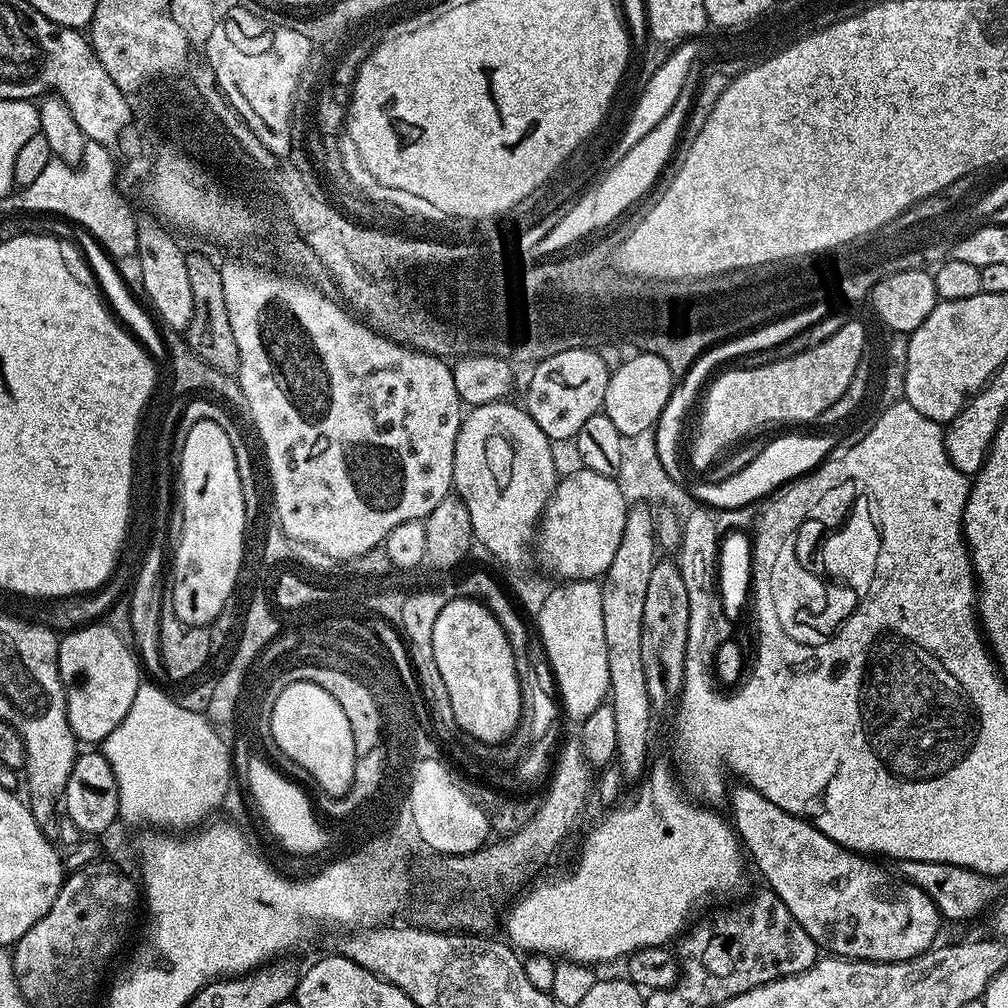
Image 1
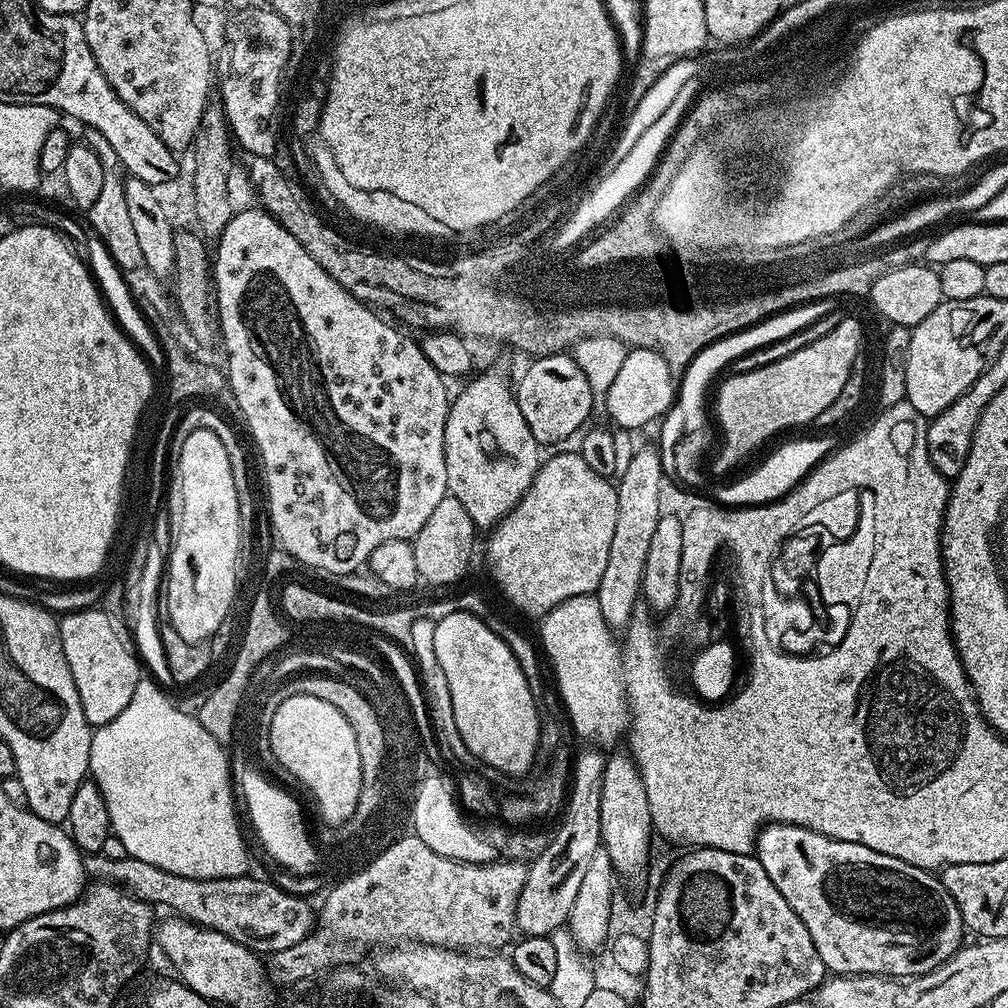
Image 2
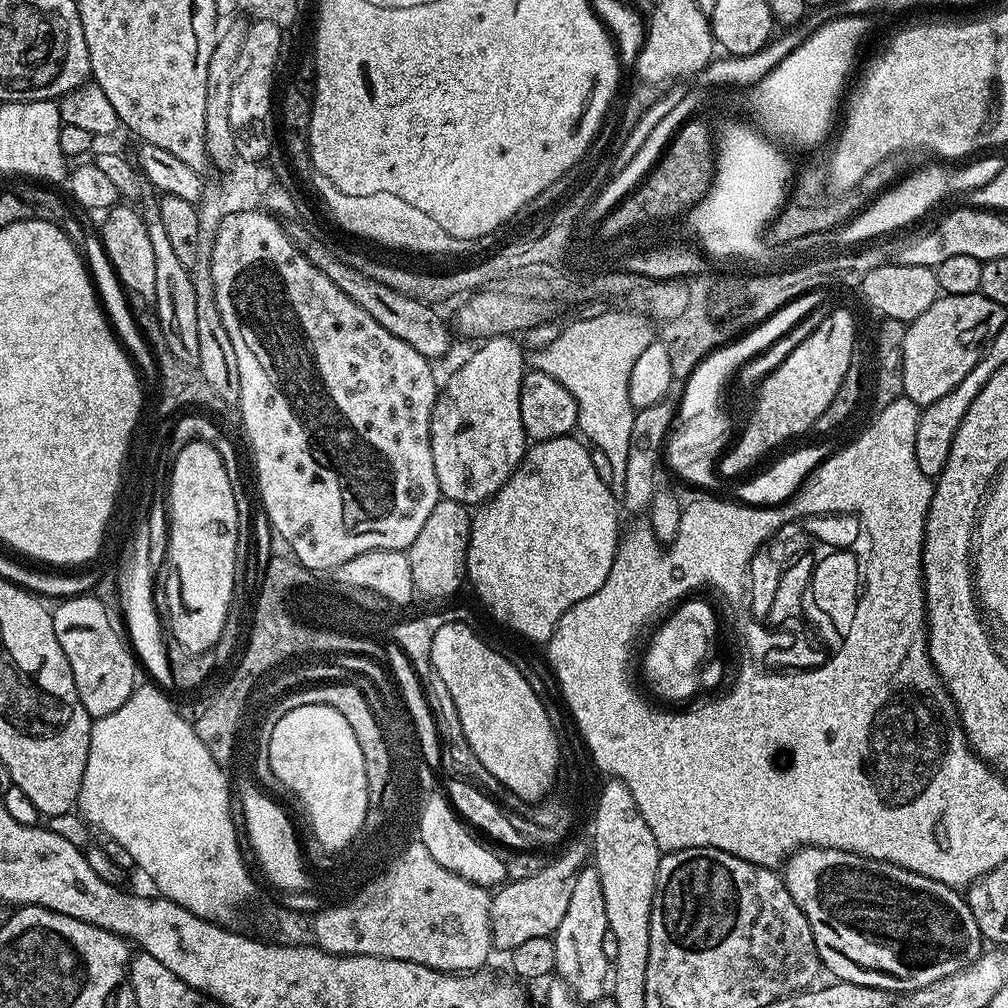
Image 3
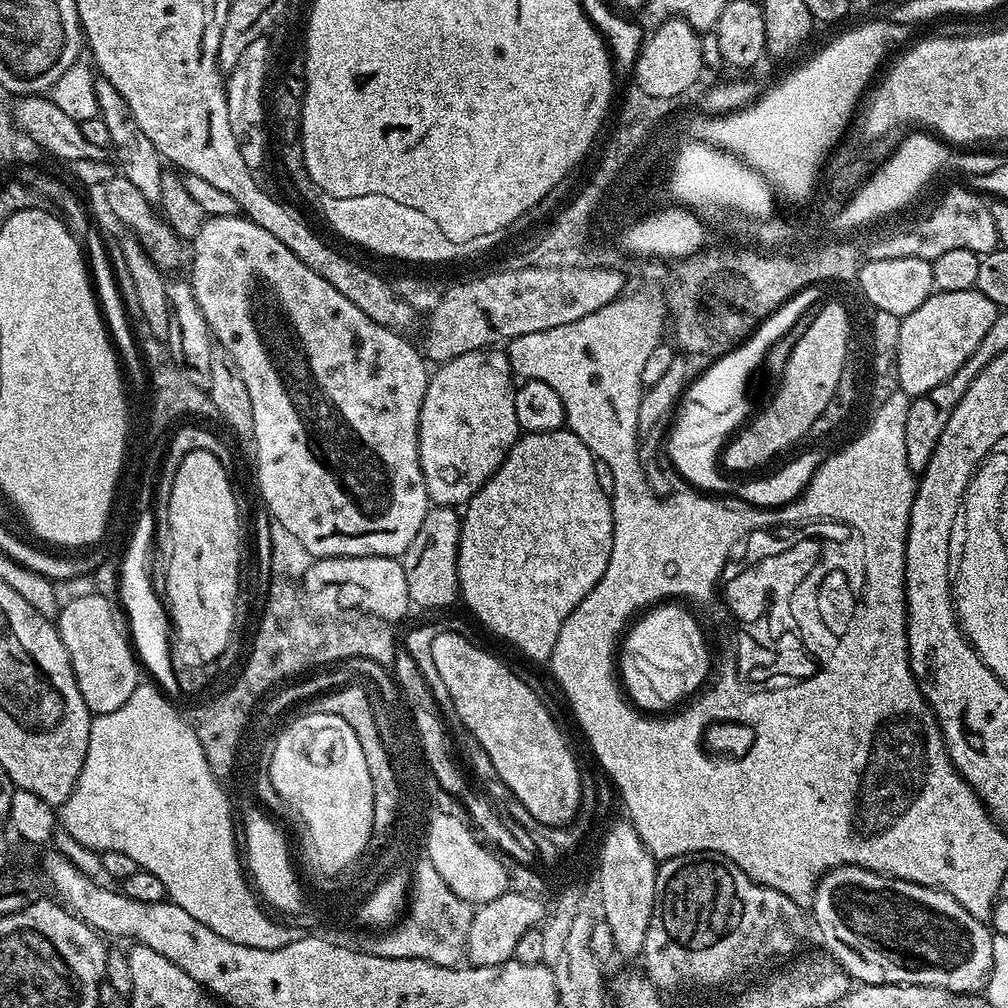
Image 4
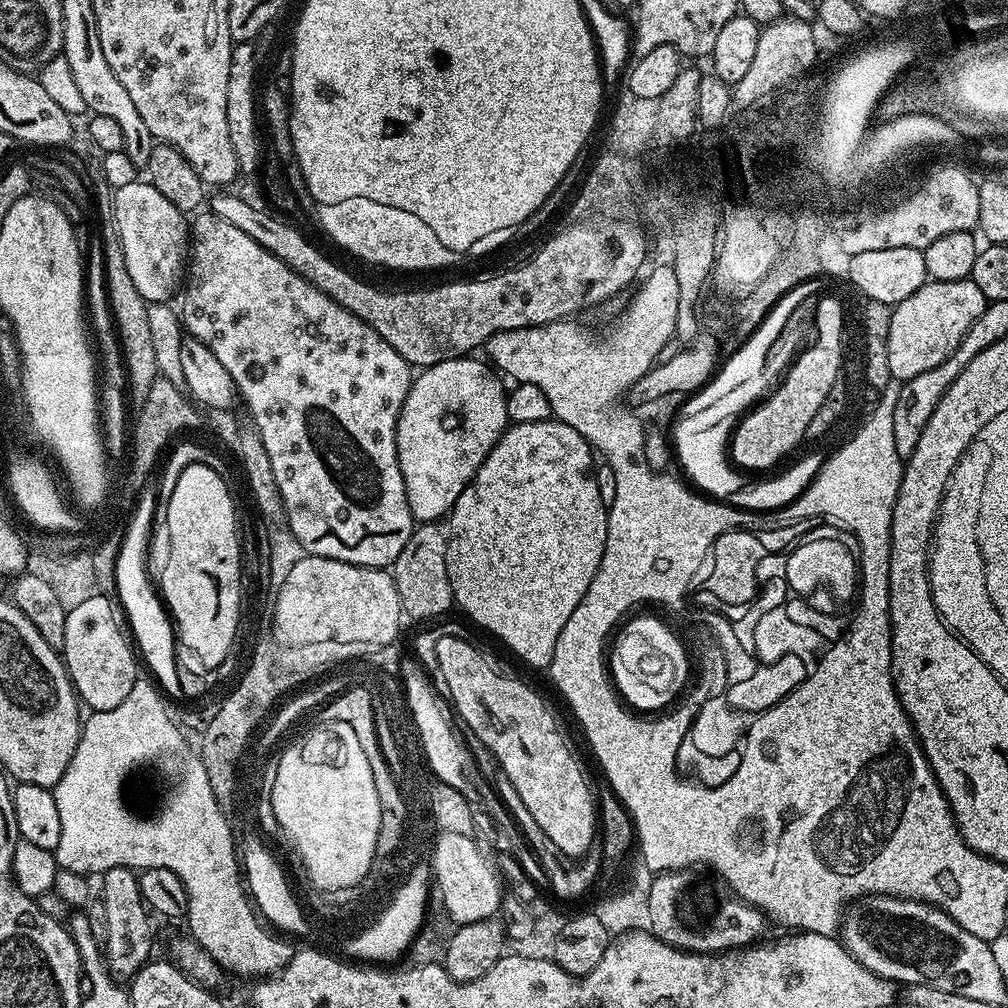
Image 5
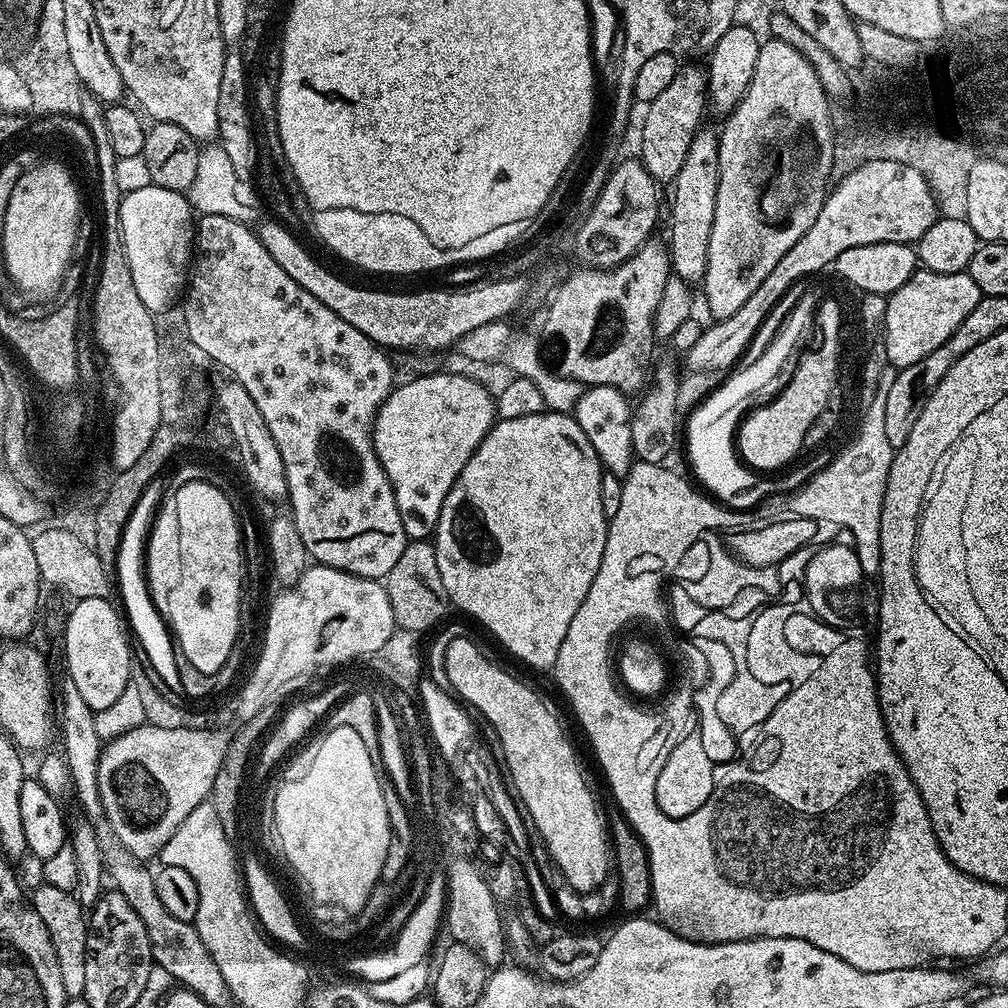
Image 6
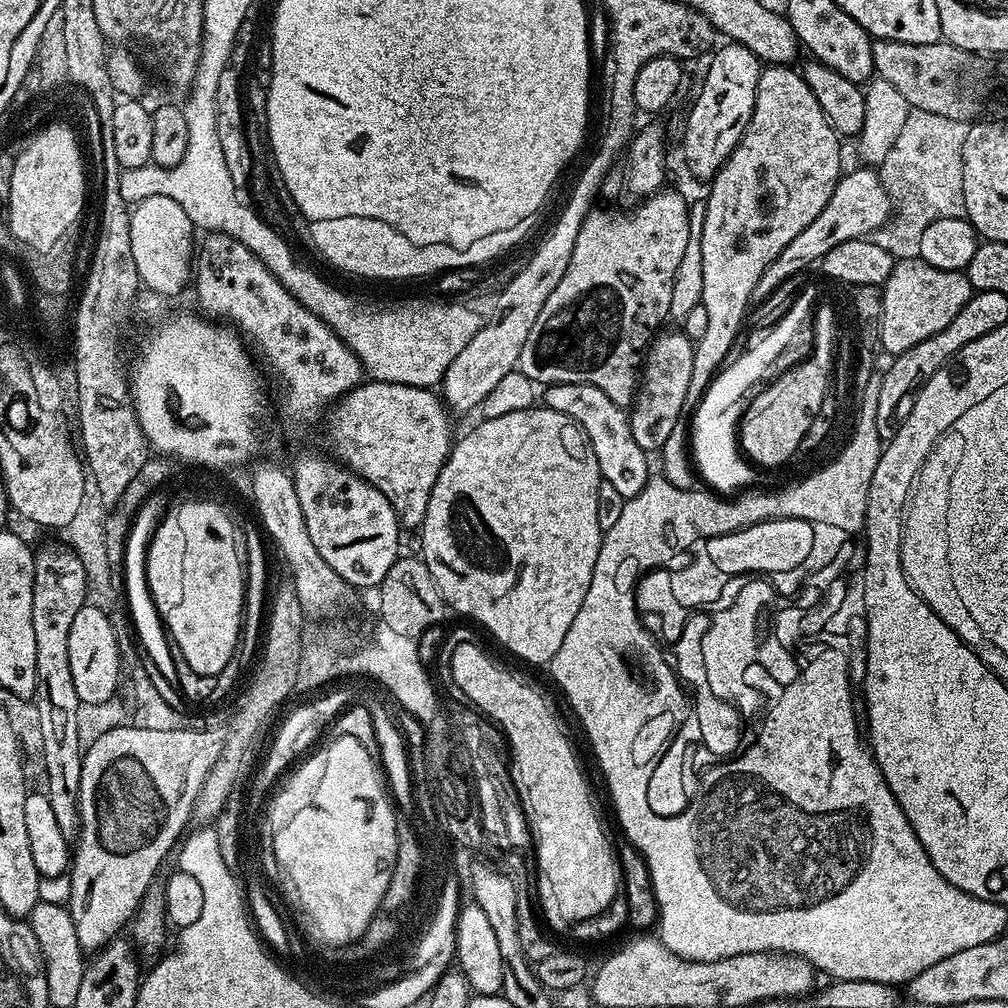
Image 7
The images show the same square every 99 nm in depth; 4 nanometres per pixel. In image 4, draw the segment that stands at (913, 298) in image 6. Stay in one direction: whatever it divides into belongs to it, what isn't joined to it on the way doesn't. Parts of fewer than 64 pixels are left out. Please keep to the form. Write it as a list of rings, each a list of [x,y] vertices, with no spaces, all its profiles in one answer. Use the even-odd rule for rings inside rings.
[[[975,287],[970,290],[933,291],[932,295],[926,298],[926,302],[918,306],[918,310],[900,321],[896,355],[896,382],[899,391],[905,392],[910,398],[919,398],[927,395],[939,383],[946,382],[946,378],[950,378],[950,374],[954,374],[954,370],[958,370],[962,362],[966,362],[966,358],[974,354],[978,342],[982,342],[986,330],[990,330],[990,326],[994,324],[997,311],[996,304],[990,302],[990,298],[986,298],[986,294],[982,294]]]

